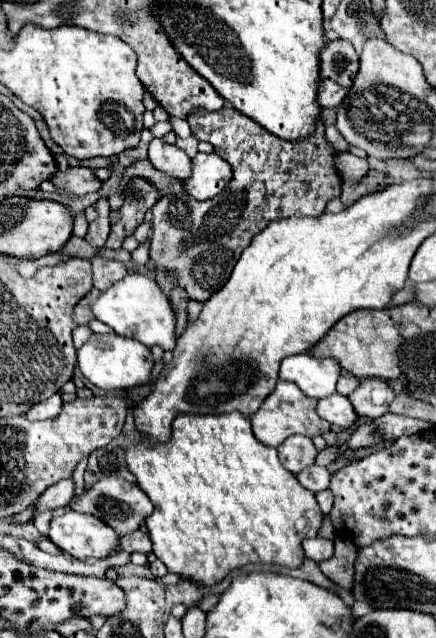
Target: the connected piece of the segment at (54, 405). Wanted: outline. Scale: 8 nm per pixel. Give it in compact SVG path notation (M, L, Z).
M53 394L51 398L47 398L45 402L37 402L29 408L29 412L25 414L29 420L49 420L49 418L55 418L59 412L61 412L61 396L59 394Z

